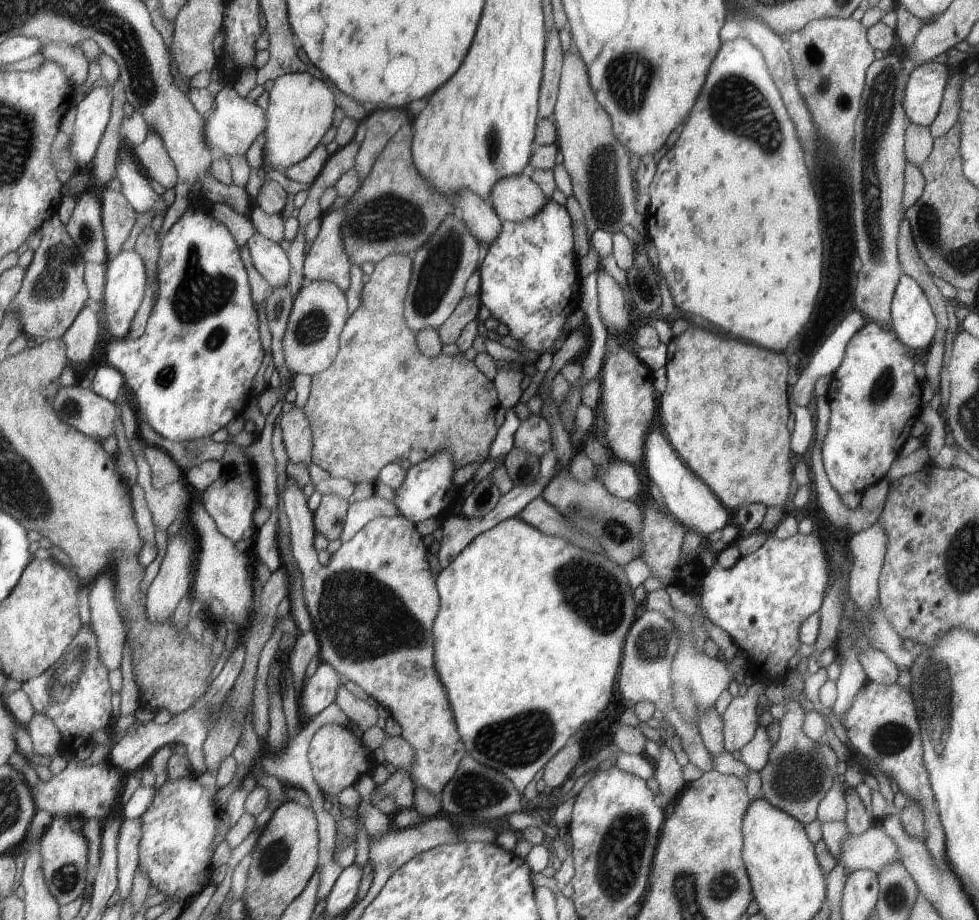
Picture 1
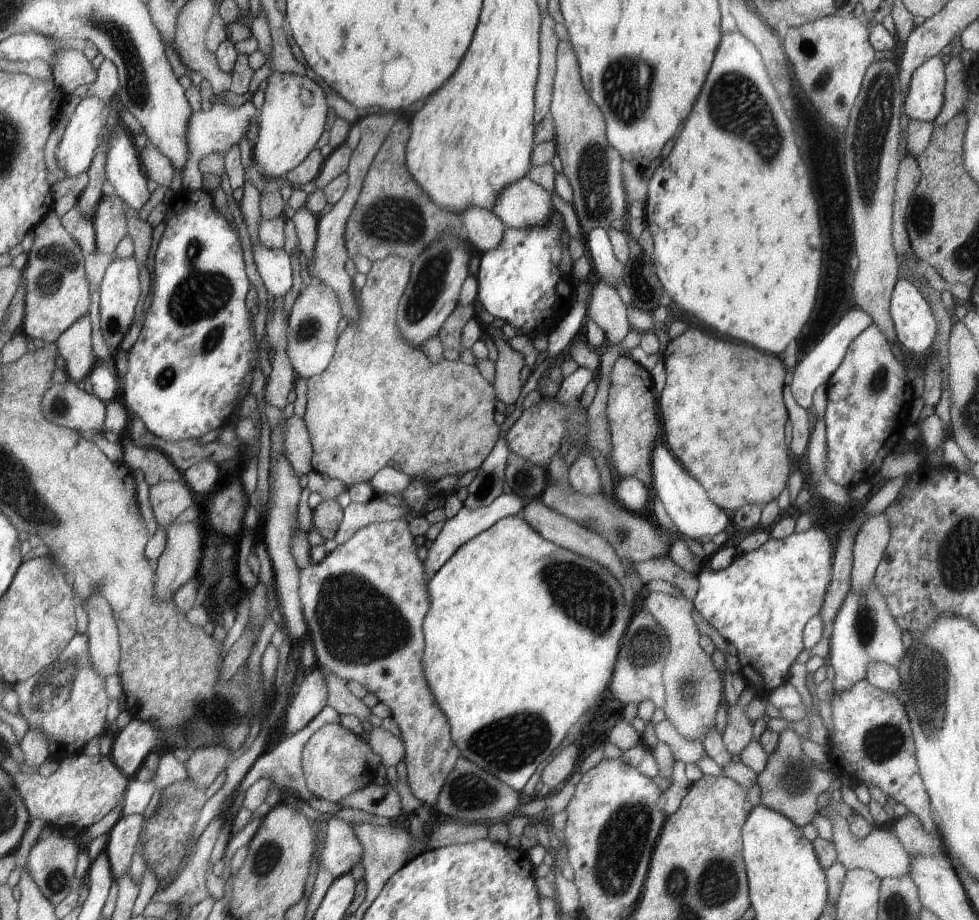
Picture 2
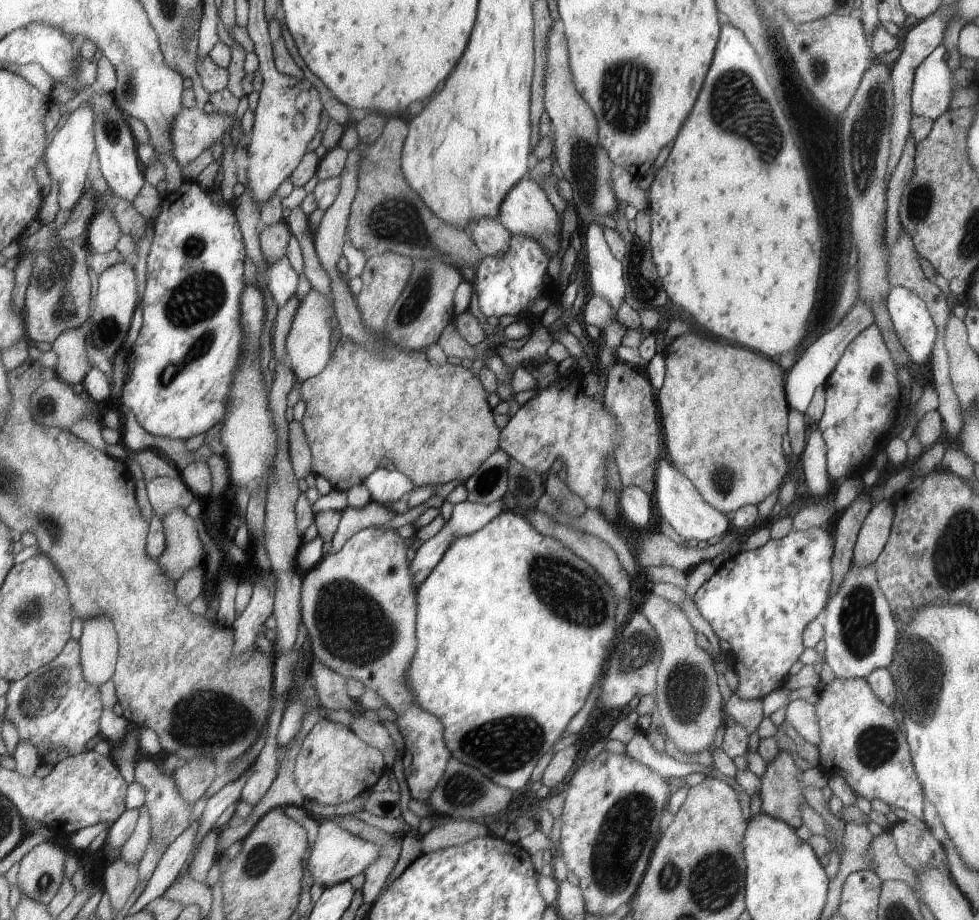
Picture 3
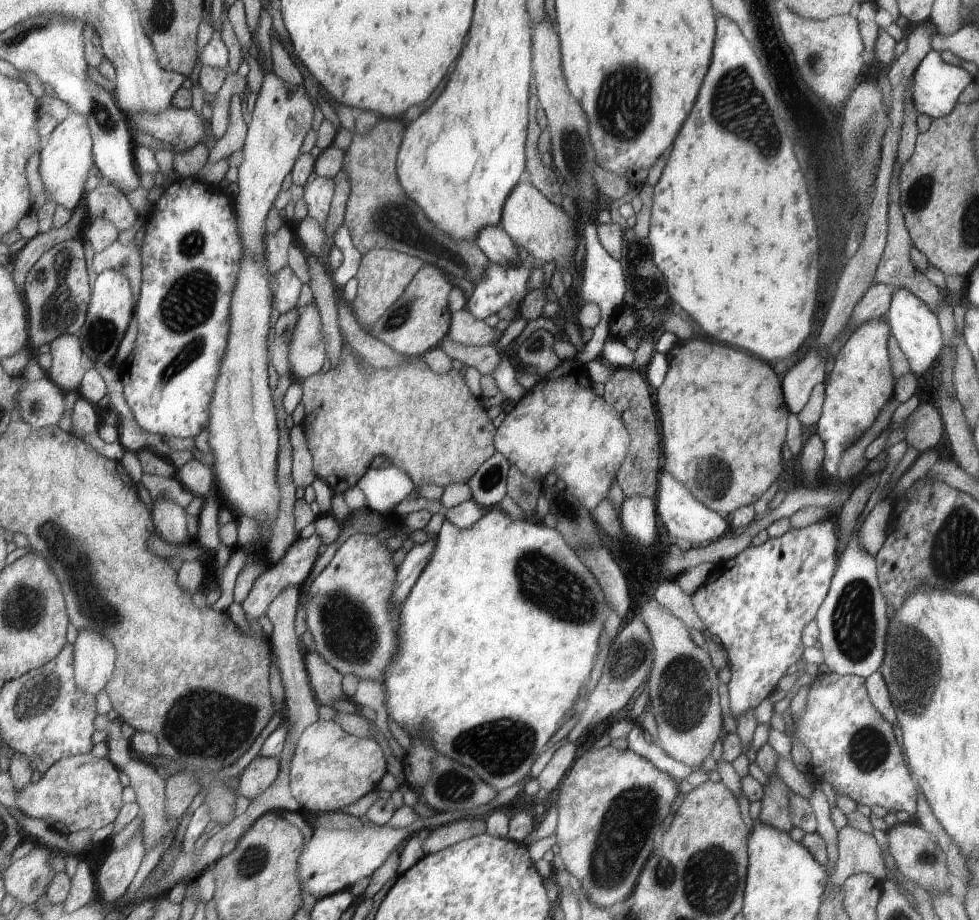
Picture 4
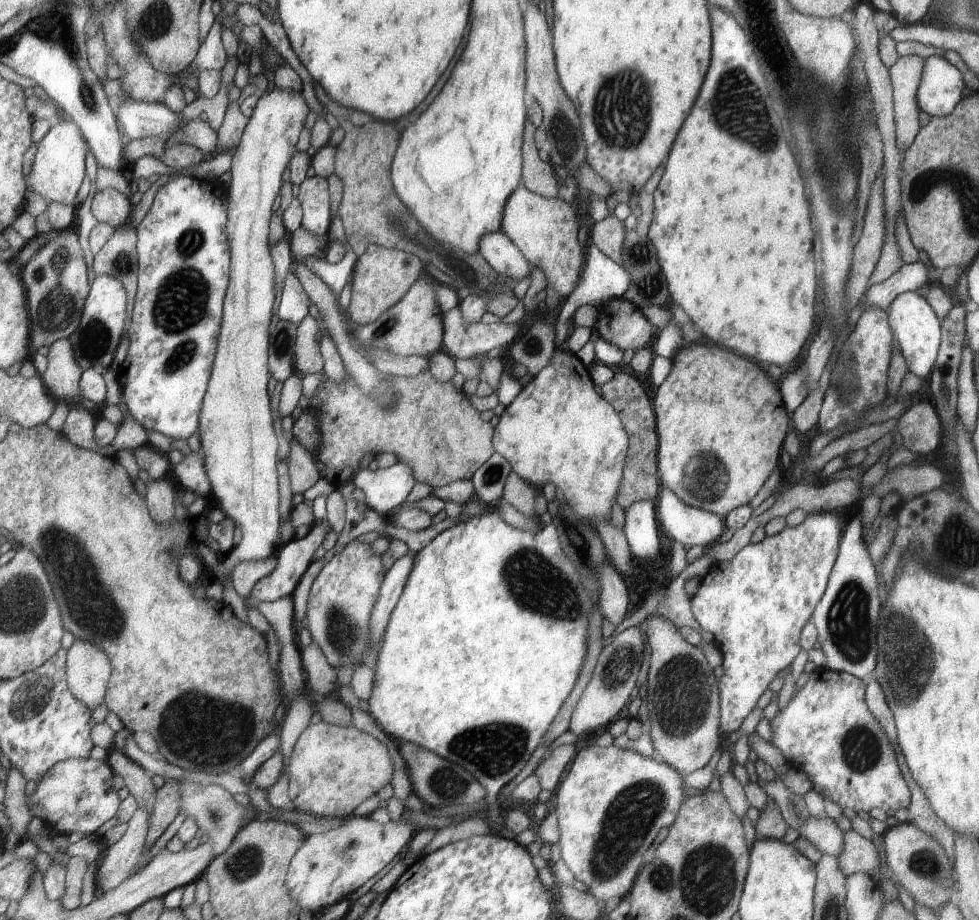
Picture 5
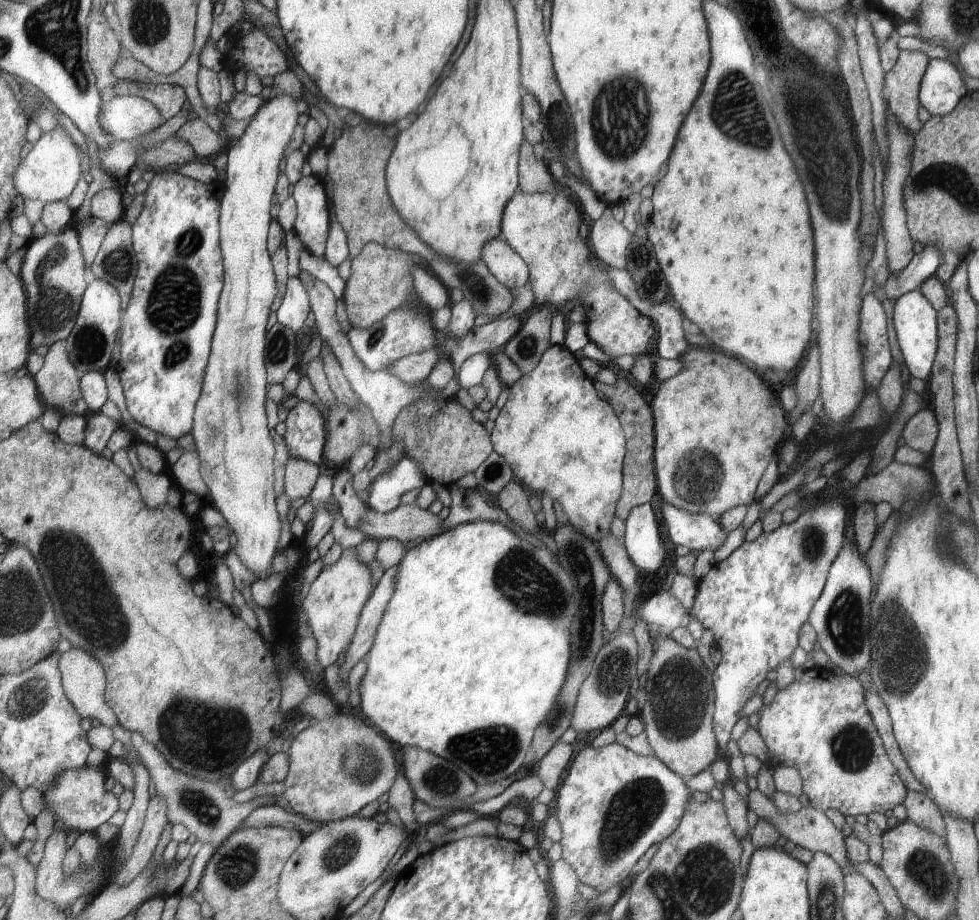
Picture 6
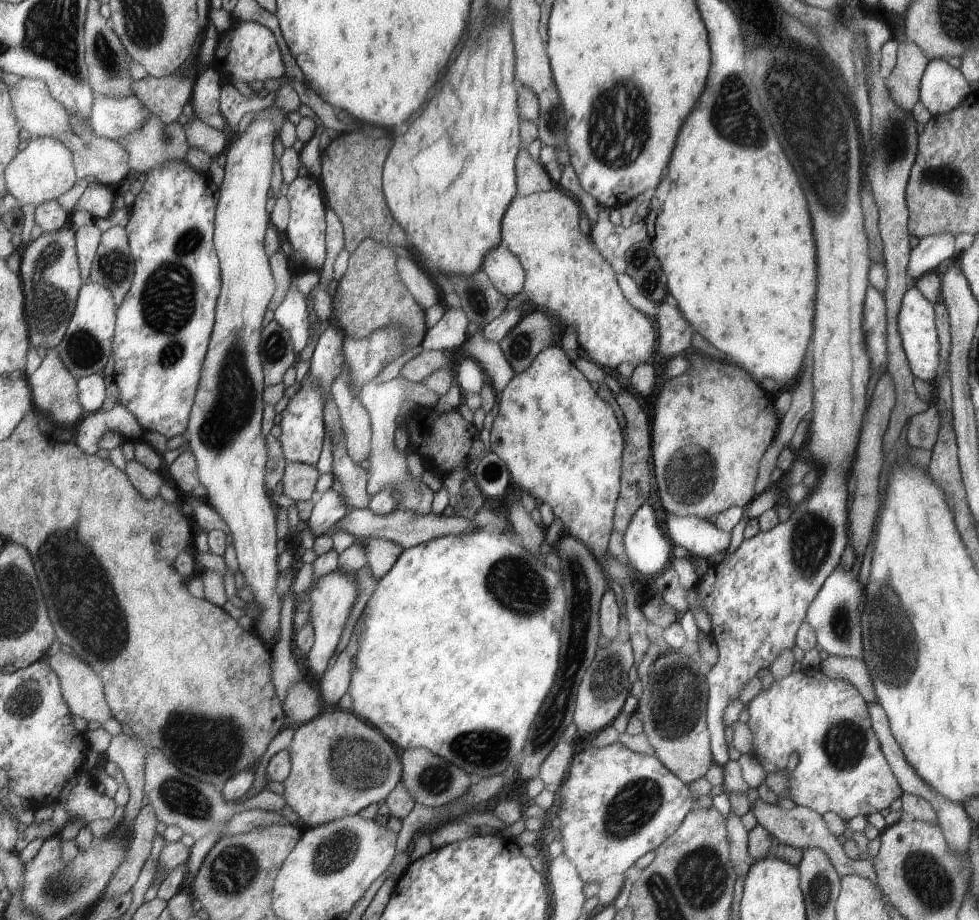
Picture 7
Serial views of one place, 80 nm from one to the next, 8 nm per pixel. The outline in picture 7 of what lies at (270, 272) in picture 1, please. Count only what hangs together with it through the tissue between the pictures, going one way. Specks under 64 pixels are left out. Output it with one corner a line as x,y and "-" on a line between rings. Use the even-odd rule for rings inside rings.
292,284
283,304
275,311
275,320
292,334
298,353
309,344
309,334
313,328
309,314
307,295

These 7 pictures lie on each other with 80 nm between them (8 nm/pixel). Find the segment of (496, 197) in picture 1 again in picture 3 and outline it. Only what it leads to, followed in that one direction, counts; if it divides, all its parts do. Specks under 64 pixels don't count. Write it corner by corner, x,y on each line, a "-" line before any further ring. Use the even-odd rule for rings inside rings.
523,178
509,193
503,197
496,219
510,232
511,235
527,235
534,238
542,247
551,254
559,249
557,234
559,234
559,216
553,205
547,199
545,192
533,180

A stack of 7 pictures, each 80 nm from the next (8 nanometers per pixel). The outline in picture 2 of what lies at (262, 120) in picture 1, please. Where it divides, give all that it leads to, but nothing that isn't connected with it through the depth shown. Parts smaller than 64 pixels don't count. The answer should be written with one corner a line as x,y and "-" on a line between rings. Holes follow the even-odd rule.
222,101
213,103
208,111
193,113
189,122
187,140
190,144
190,157
186,167
181,170
181,186
191,191
200,189
202,179
200,162
212,152
228,153
234,146
241,143
241,140
249,134
249,128
253,121
259,121
259,110
253,106
253,102
244,102
238,107
229,106

